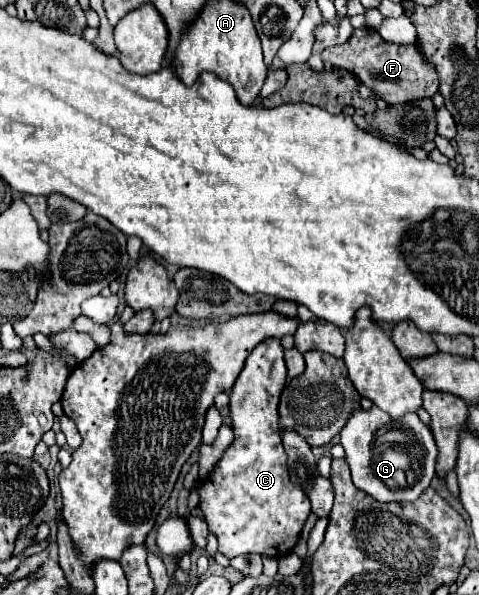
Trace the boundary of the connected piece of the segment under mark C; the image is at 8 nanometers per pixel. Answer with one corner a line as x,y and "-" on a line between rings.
267,339
259,343
251,355
245,361
243,371
239,373
235,385
231,387
229,395
229,415
231,415
231,429
235,433
233,443
225,449
221,459
215,463
213,471
209,477
201,483
199,487
199,505
205,523
209,525
209,531
217,537
219,551
227,557
233,559
237,555
247,555
247,553
259,553
259,555
269,555
269,557
283,557
293,551
293,547
299,541
301,529
311,513
309,499
305,493
295,487
289,479
289,469
287,469
287,455
283,451
281,443
281,427
279,427
279,397
287,381
287,367
283,361
283,347
279,339

